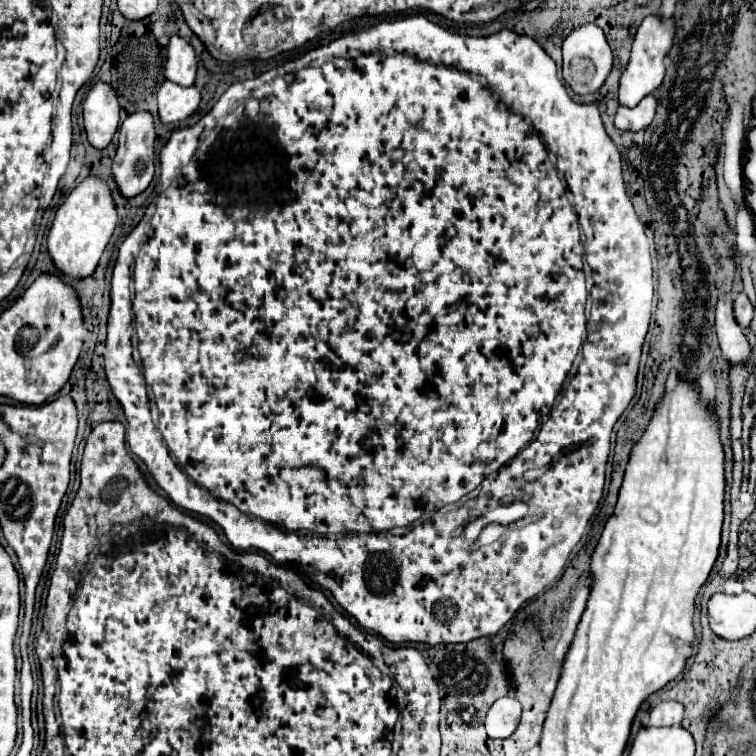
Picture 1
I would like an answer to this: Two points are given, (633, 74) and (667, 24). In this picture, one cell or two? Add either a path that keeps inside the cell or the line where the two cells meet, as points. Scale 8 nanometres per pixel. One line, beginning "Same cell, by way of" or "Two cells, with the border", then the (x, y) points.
Same cell, by way of (638, 50)

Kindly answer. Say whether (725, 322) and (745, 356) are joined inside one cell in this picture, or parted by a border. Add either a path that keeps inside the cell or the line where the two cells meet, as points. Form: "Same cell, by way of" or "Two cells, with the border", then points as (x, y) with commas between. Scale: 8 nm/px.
Same cell, by way of (733, 339)

